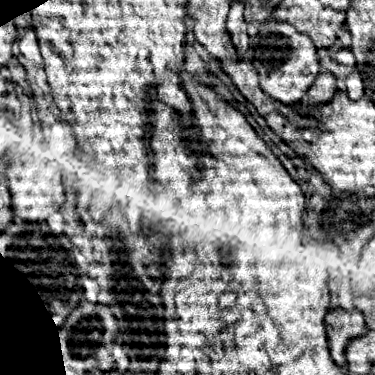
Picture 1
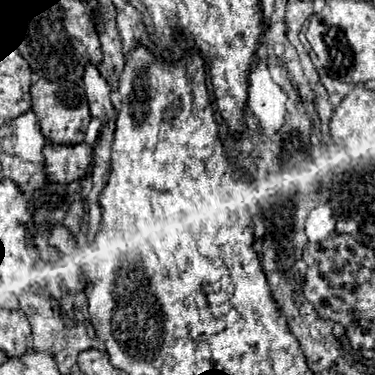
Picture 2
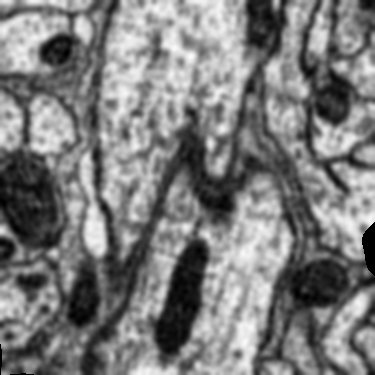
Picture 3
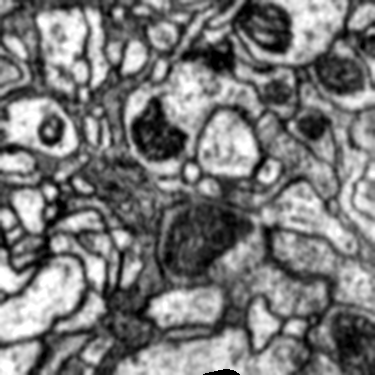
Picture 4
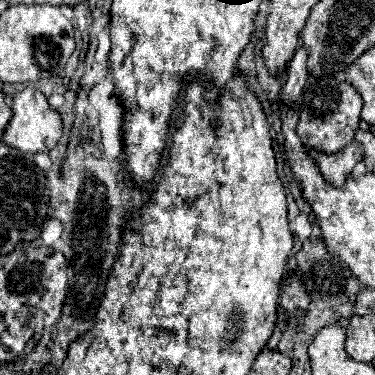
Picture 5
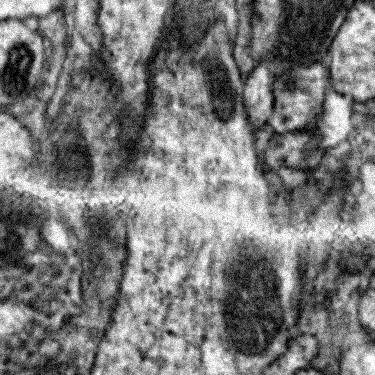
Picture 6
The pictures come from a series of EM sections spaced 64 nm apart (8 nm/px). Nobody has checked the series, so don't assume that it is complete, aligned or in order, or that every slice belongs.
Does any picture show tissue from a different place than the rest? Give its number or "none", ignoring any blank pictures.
4

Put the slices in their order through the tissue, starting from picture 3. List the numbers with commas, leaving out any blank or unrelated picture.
3, 1, 5, 2, 6

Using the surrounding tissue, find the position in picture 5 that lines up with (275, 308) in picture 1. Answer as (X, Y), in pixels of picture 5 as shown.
(215, 328)

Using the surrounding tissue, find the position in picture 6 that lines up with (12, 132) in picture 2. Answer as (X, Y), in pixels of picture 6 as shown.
(352, 112)

